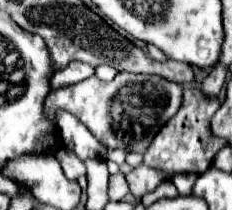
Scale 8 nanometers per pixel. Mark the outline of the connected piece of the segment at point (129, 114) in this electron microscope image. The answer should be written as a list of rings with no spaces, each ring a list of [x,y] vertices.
[[[119,72],[111,82],[89,76],[81,82],[53,88],[45,98],[43,114],[47,116],[47,120],[56,124],[57,110],[67,110],[79,122],[83,122],[89,132],[107,148],[125,148],[143,154],[159,128],[179,110],[181,94],[183,86],[169,82],[157,74]]]

